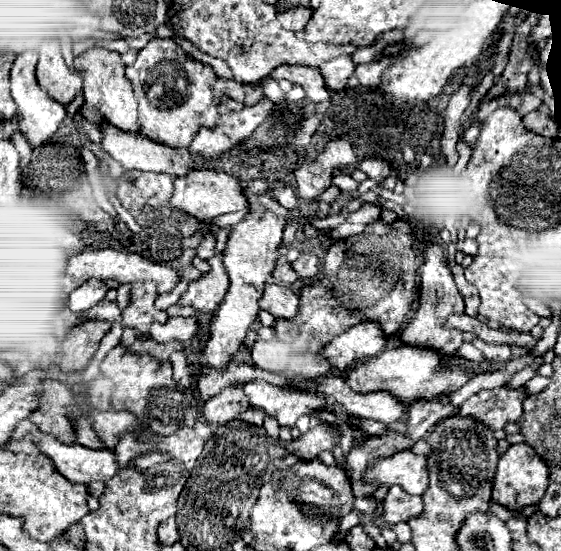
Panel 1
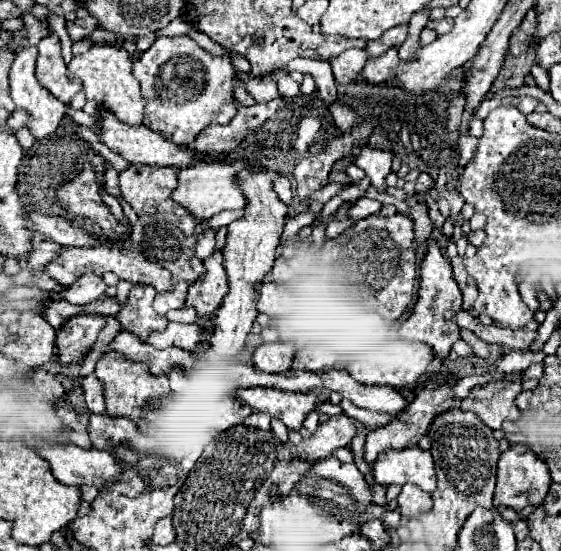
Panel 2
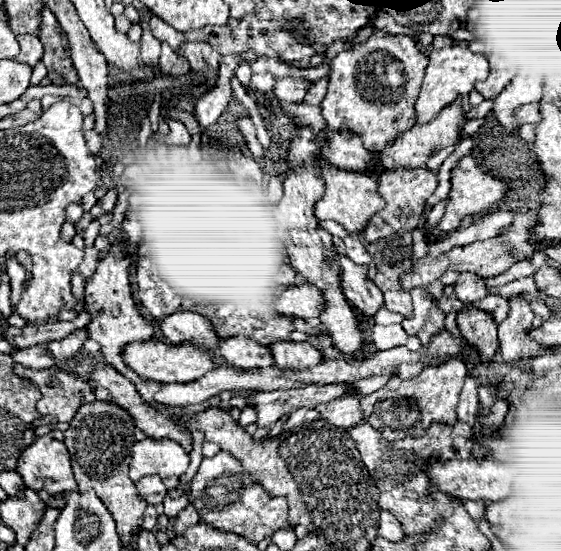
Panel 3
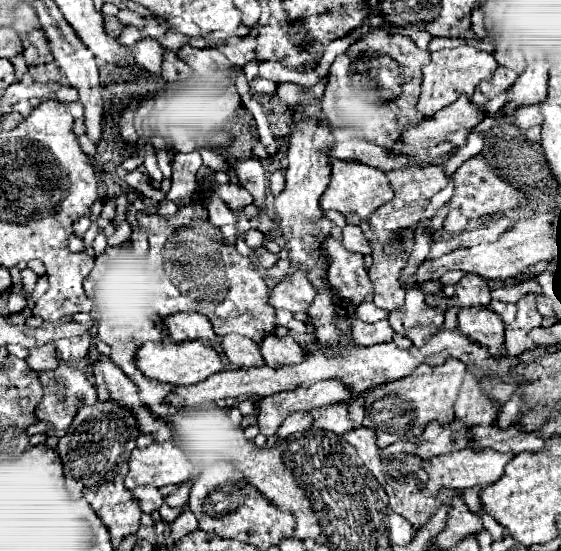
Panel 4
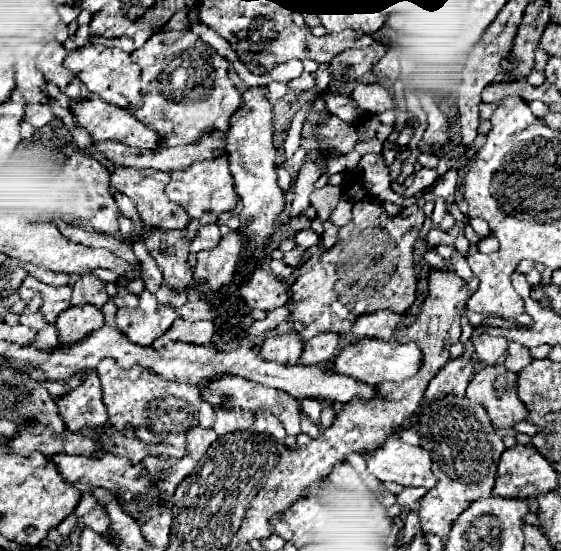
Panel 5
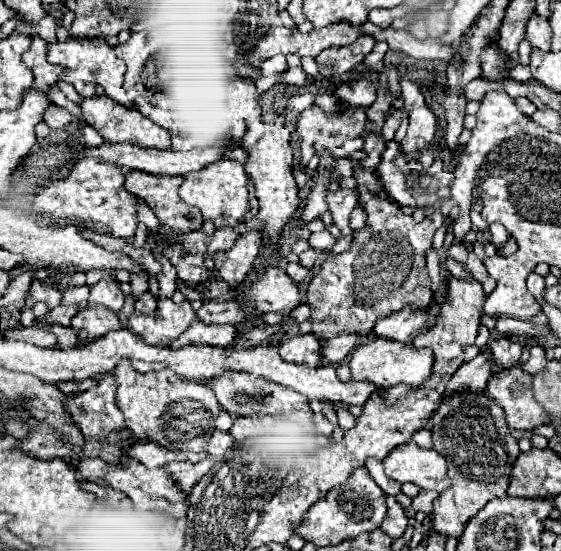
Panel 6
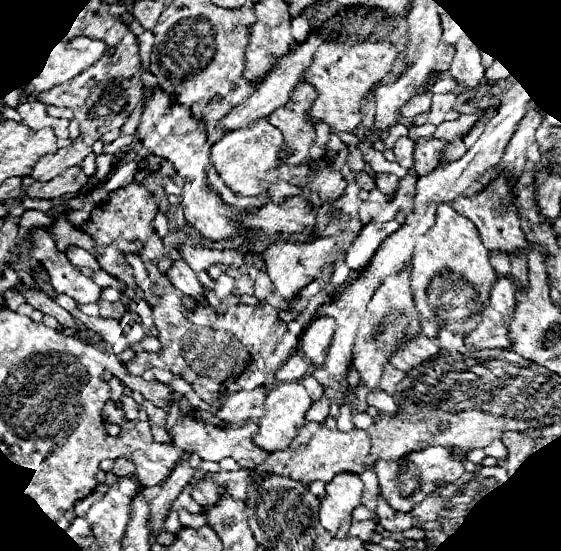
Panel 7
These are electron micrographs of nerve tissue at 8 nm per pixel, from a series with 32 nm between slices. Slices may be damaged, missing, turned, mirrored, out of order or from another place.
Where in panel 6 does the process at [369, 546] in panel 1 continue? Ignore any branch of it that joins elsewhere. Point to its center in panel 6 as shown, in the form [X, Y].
[397, 521]

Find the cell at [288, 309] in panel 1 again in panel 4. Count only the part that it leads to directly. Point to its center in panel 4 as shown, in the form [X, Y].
[295, 293]

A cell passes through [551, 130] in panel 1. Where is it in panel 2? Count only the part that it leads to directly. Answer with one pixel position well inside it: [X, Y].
[540, 120]

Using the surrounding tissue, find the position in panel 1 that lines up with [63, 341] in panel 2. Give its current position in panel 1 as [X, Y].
[67, 346]

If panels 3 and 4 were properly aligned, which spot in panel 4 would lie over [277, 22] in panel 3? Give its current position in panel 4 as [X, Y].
[282, 29]

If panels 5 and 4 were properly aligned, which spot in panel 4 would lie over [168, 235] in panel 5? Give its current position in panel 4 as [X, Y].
[392, 235]

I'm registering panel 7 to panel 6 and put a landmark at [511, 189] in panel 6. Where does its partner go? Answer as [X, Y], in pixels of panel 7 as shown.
[79, 366]

